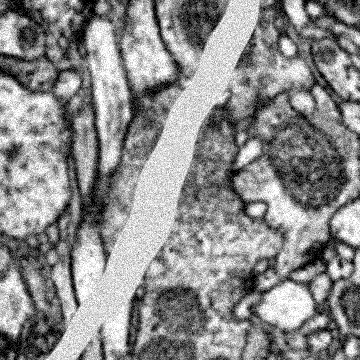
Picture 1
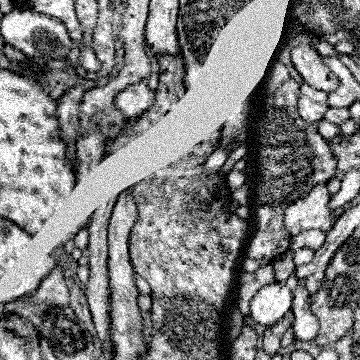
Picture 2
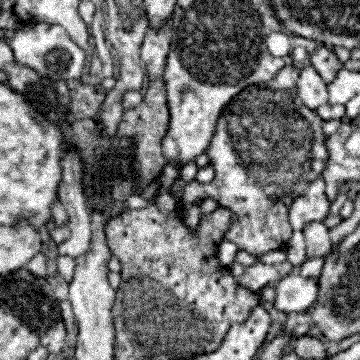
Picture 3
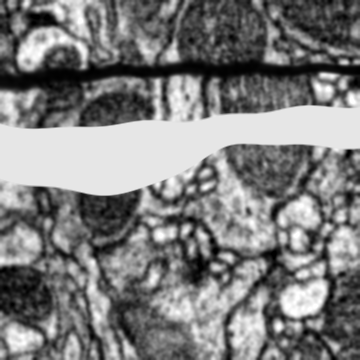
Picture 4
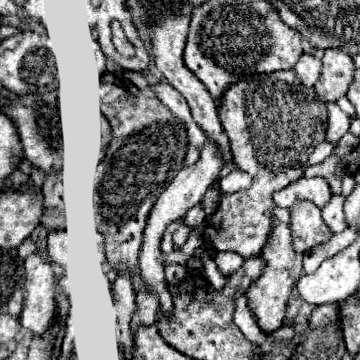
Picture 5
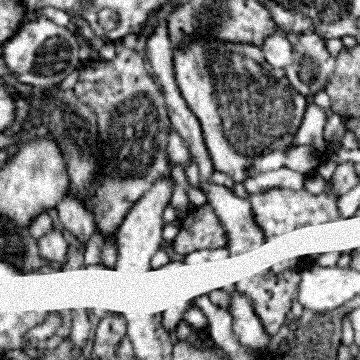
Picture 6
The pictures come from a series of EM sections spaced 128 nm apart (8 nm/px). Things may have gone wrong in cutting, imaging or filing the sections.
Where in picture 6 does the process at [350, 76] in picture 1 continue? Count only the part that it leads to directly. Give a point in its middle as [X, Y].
[312, 63]

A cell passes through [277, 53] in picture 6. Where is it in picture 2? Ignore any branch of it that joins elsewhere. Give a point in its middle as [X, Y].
[312, 103]

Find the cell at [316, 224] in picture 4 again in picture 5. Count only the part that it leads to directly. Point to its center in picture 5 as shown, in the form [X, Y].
[318, 190]

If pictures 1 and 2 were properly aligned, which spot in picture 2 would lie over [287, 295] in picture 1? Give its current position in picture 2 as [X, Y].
[262, 294]

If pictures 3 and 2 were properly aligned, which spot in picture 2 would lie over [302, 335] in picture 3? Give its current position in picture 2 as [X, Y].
[288, 340]

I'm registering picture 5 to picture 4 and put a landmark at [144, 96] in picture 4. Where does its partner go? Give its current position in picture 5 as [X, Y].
[171, 135]

